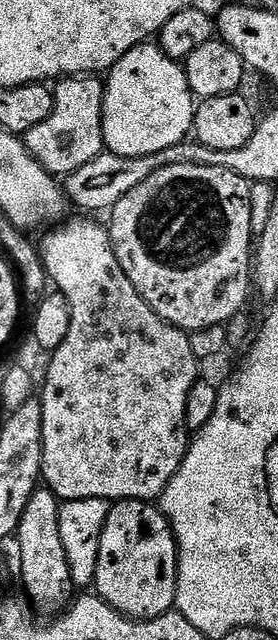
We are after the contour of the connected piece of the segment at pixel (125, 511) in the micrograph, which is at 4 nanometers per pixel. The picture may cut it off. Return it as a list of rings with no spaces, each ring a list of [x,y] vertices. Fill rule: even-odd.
[[[118,500],[101,533],[94,594],[129,619],[156,619],[175,607],[178,572],[179,548],[162,510],[151,501]]]

